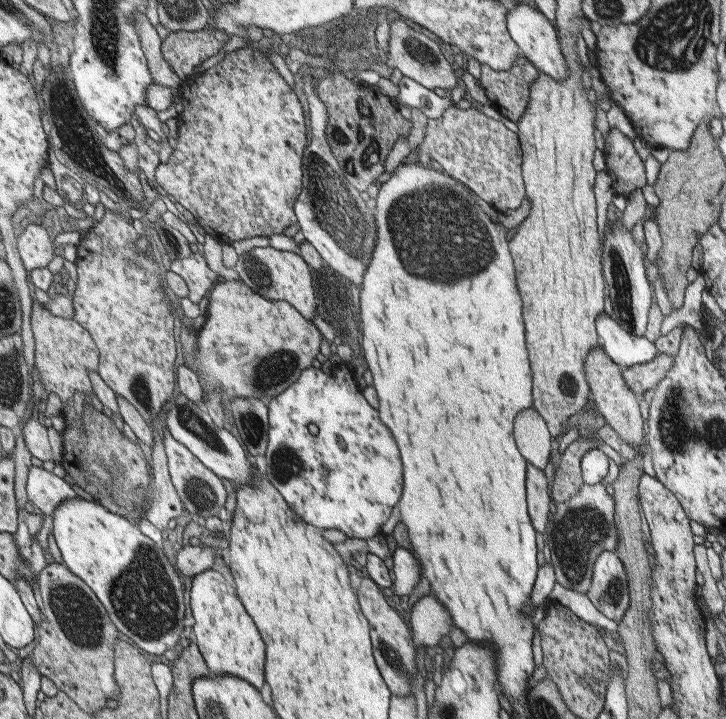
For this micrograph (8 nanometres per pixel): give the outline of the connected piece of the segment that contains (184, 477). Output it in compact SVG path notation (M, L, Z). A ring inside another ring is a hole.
M164 428L163 431L163 450L165 450L167 457L167 470L170 481L182 502L182 507L194 517L201 516L206 519L217 516L219 509L224 507L225 502L225 489L221 485L220 478L215 476L212 470L205 468L205 465L189 453L189 450L176 442L168 433L167 428Z

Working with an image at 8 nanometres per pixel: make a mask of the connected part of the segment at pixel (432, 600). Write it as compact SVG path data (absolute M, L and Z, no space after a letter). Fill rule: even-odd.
M423 596L410 610L405 610L417 647L434 647L451 632L454 624L447 609L433 596Z

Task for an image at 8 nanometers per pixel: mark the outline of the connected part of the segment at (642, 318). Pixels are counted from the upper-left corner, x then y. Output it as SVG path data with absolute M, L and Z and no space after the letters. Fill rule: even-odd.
M612 218L610 227L605 231L603 240L603 254L601 254L601 264L603 264L603 276L607 282L607 296L612 304L612 314L610 315L615 322L618 322L627 332L632 335L641 336L645 332L647 324L647 312L651 307L653 299L652 288L649 285L645 267L643 267L643 254L641 244L643 244L643 220L638 220L630 229L625 228L618 219ZM621 312L621 316L617 316ZM623 312L627 316L623 316Z

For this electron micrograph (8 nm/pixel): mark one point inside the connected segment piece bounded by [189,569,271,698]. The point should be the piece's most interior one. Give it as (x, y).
(226, 638)

